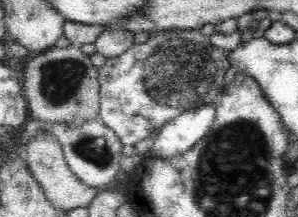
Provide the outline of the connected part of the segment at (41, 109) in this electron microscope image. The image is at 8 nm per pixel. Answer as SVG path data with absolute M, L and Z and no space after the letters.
M79 46L53 47L26 59L22 91L29 115L41 122L67 122L79 129L85 121L100 117L100 84L97 67Z

